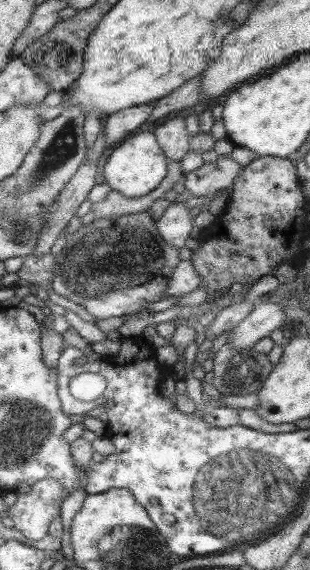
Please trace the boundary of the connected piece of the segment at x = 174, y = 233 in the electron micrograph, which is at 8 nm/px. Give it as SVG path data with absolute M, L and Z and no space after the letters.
M194 201L170 204L157 223L160 236L178 249L186 244L192 230L192 216L188 204L193 206Z

